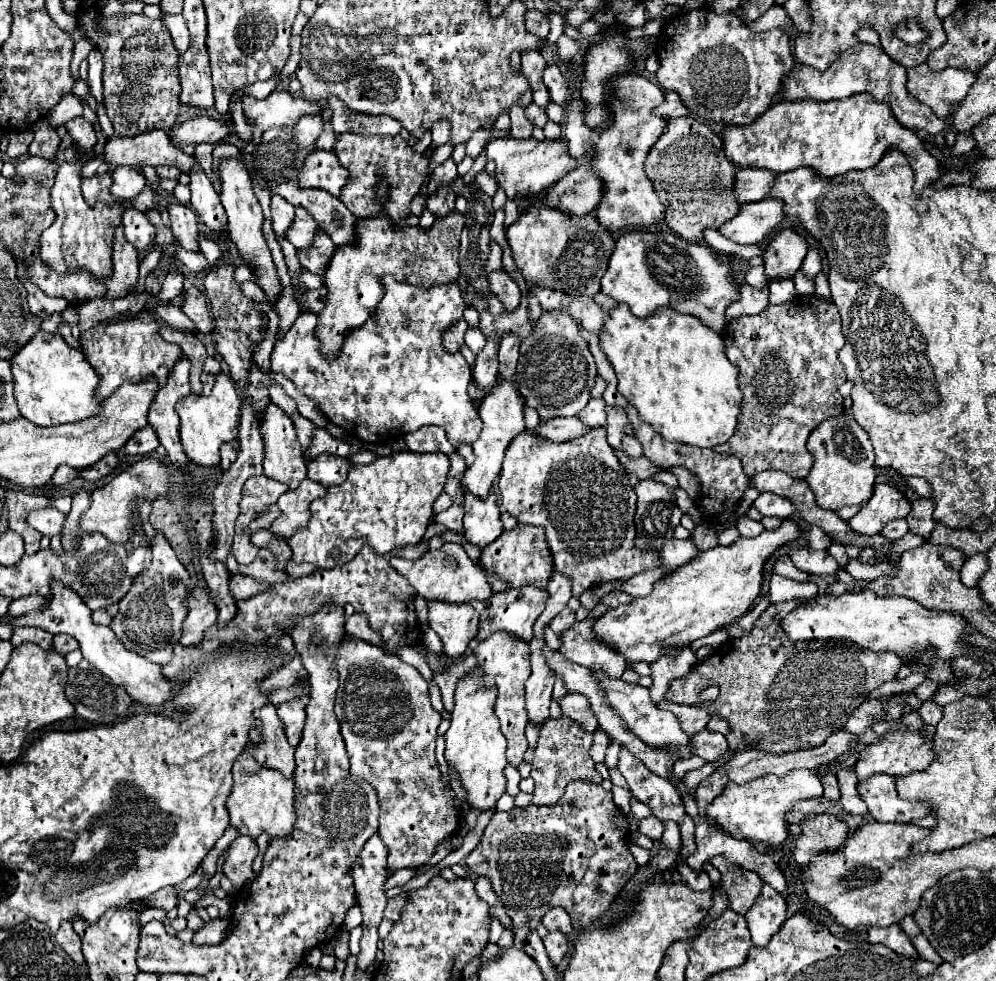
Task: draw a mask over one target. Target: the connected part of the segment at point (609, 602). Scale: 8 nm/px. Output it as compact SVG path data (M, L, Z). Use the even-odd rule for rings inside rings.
M611 591L611 593L607 593L605 597L603 597L603 605L607 605L607 607L615 607L615 605L623 605L623 603L631 603L633 601L633 597L629 595L629 593L623 593L623 591Z

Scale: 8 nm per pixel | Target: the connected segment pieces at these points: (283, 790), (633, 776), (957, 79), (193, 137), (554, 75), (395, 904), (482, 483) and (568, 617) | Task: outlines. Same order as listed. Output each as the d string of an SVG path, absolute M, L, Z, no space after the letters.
M249 743L233 765L233 791L227 799L227 811L233 827L239 829L239 835L257 837L261 831L267 831L271 837L283 837L293 831L295 823L295 781L283 777L277 769L267 769L259 765L253 757L255 745Z
M621 749L619 767L621 775L627 779L633 795L651 807L653 815L661 821L681 823L687 813L679 791L663 777L651 773L639 759L635 759L629 751Z
M927 63L917 65L915 69L907 69L907 89L909 93L929 105L939 119L945 119L951 113L951 105L959 105L963 97L967 97L971 85L975 83L975 75L969 69L943 69L933 71Z
M197 117L197 119L185 121L179 127L175 127L169 133L169 137L177 147L181 147L185 143L191 143L191 145L213 143L213 141L225 139L231 133L233 133L233 123L229 123L229 121L219 121L219 119L211 119L211 117Z
M549 65L545 69L545 75L543 75L543 81L549 89L549 95L551 99L557 103L557 105L567 105L567 99L571 95L571 89L569 89L569 81L567 77L563 75L563 71L557 67L557 65Z
M399 893L399 895L395 895L393 899L389 899L389 901L387 901L387 907L385 907L385 911L383 911L385 917L391 919L393 923L401 921L401 913L403 913L403 905L405 905L407 897L409 897L409 893Z
M503 375L497 377L495 387L491 389L491 393L483 399L479 415L483 421L483 431L479 435L479 439L473 443L473 453L475 453L475 463L465 471L461 485L467 487L473 495L479 495L481 499L487 497L495 477L501 471L501 463L503 463L503 453L509 445L509 441L513 437L517 437L523 429L525 429L525 417L523 417L523 397L517 391L517 385L513 381L507 381Z
M567 607L565 611L561 611L555 619L551 619L551 623L549 623L549 627L559 635L561 631L565 631L565 629L569 629L571 625L575 623L575 613Z

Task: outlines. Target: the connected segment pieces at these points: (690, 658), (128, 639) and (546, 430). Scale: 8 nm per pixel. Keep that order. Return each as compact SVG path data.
M689 647L673 655L663 655L659 657L659 661L651 663L651 679L653 679L653 685L649 689L651 701L659 705L665 699L671 681L687 675L695 667L695 663L697 663L697 657Z
M157 533L153 539L151 549L153 559L149 569L135 577L135 585L131 585L129 593L123 597L123 601L119 601L119 611L111 619L109 627L119 637L119 641L127 645L127 649L139 653L141 657L147 657L153 663L165 665L173 659L173 647L183 635L191 577L161 533Z
M555 417L551 421L541 423L539 427L535 427L533 431L541 437L547 437L551 441L569 441L575 437L583 437L583 433L589 433L593 427L583 425L583 421L579 421L577 417Z

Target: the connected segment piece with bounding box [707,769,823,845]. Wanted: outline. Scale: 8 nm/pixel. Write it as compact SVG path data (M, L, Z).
M803 769L803 771L791 771L783 777L767 775L757 777L755 781L743 783L743 785L727 785L725 791L707 807L707 817L733 835L735 839L755 839L769 845L779 845L789 835L789 823L787 813L793 811L793 807L803 799L819 799L823 795L821 777L815 771Z

